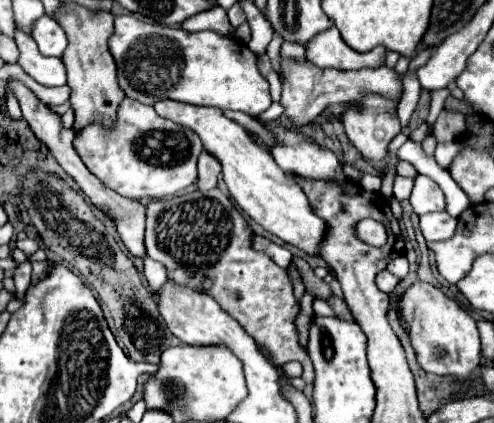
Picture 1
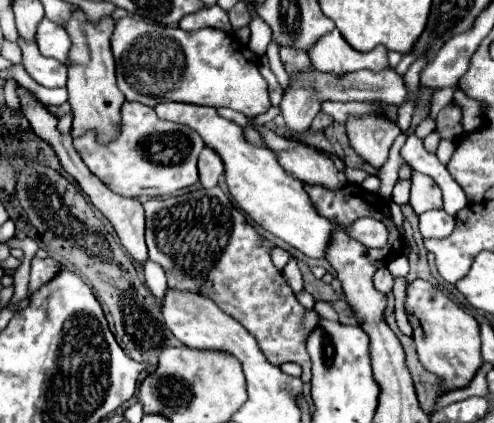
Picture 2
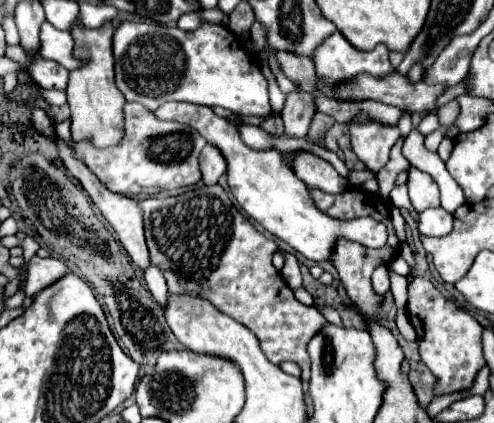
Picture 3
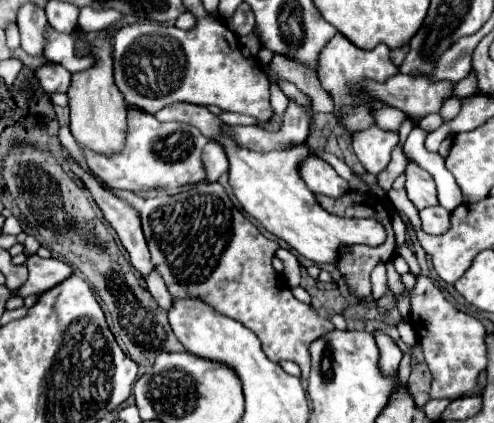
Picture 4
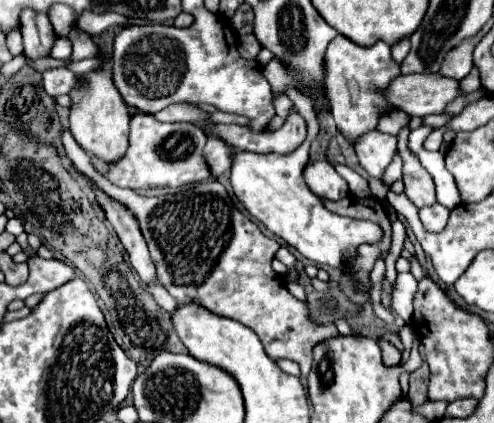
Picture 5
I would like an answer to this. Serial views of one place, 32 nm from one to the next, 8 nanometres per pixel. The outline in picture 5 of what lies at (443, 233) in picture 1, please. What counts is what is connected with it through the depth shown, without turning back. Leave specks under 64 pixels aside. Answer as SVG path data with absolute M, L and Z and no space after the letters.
M432 204L420 210L420 220L428 232L442 232L448 224L448 216L450 210L444 208L442 204Z

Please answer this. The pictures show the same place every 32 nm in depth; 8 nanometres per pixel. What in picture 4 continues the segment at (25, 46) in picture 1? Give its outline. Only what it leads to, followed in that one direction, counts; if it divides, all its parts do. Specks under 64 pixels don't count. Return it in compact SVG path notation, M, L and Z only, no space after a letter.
M48 62L48 64L40 66L40 68L36 68L34 76L36 76L36 80L40 82L40 86L46 92L66 92L72 74L64 66Z

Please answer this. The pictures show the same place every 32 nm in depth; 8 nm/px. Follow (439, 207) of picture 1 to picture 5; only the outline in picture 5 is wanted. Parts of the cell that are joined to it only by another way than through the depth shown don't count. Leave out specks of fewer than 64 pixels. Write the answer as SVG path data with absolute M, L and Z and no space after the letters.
M404 126L398 134L398 152L404 160L406 196L414 202L416 208L432 206L432 204L436 204L434 182L432 182L432 176L422 168L418 158L408 150L408 134L410 134L408 126Z

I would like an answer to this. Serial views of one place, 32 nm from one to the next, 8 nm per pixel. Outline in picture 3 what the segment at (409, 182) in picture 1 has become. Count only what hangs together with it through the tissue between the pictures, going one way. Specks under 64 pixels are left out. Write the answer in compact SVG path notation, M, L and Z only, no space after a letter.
M404 184L404 186L396 186L396 188L392 190L392 194L390 194L390 200L394 202L394 206L406 208L414 218L418 218L416 210L412 208L412 204L410 204L410 200L408 200L408 188L406 188L406 184Z

